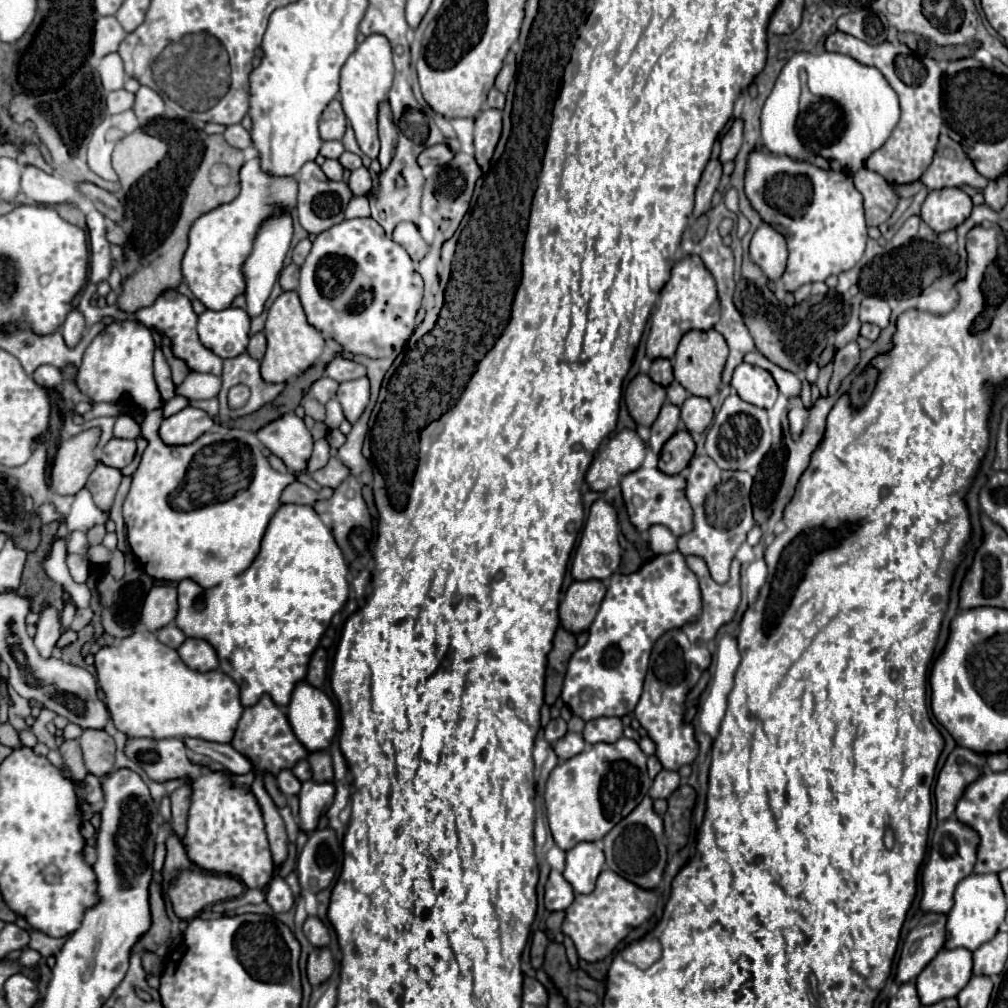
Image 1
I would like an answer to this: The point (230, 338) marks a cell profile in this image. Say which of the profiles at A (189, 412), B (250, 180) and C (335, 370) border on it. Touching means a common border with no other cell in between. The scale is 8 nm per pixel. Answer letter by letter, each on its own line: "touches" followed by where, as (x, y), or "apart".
A: apart
B: touches (219, 309)
C: apart

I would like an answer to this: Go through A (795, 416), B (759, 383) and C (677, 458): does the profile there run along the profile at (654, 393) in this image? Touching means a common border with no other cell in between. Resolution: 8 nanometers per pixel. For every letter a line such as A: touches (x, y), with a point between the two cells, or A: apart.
A: apart
B: apart
C: apart

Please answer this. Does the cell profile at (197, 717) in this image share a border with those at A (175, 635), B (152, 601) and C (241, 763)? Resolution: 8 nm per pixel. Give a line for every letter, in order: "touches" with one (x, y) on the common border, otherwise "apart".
A: touches (163, 642)
B: touches (148, 630)
C: touches (206, 740)

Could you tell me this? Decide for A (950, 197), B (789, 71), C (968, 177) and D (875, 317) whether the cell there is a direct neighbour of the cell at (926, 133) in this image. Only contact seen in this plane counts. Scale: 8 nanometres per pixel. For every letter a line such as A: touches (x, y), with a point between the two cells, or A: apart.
A: apart
B: touches (892, 90)
C: touches (932, 155)
D: apart

